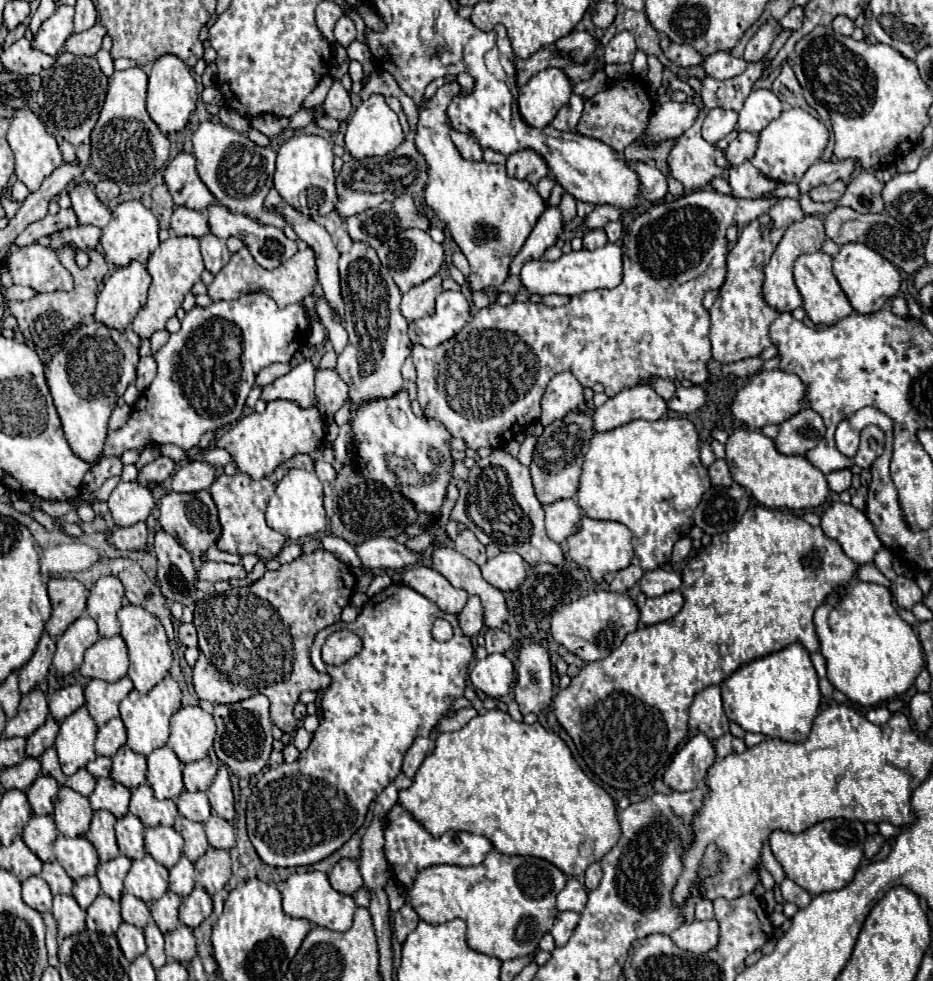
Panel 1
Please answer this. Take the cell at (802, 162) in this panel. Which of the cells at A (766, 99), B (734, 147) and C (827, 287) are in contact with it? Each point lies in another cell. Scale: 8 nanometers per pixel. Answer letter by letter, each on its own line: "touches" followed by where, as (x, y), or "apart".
A: touches (772, 119)
B: touches (756, 147)
C: apart

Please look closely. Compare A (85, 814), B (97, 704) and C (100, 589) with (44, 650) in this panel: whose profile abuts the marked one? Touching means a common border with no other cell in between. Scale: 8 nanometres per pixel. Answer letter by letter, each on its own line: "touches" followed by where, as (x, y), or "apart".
A: apart
B: apart
C: apart

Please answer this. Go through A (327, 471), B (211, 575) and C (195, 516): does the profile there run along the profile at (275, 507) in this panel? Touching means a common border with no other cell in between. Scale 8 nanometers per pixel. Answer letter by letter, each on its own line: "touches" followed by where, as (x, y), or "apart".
A: touches (317, 476)
B: apart
C: apart

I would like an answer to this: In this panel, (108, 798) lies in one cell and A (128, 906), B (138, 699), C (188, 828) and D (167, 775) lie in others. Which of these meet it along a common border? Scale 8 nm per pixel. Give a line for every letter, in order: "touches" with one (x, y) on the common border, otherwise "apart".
A: apart
B: apart
C: apart
D: apart

